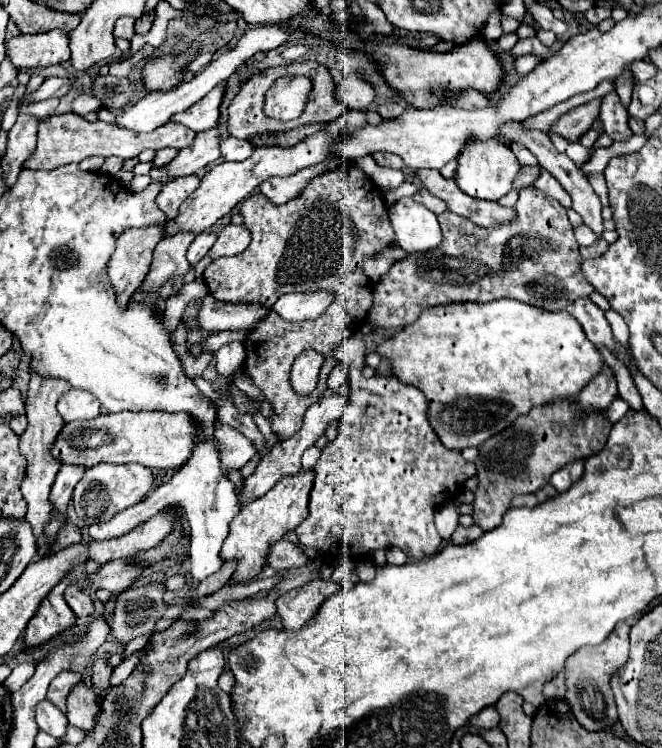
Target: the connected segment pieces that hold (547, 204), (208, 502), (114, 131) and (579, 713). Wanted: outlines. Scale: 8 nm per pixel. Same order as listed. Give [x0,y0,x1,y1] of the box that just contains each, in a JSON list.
[[366,188,594,330],[90,442,240,580],[22,114,196,170],[564,624,630,730]]

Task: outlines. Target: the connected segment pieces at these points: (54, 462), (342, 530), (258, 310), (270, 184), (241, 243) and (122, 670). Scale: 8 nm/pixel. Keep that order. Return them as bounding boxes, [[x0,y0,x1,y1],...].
[[20,374,82,558],[298,332,476,560],[198,296,270,330],[260,158,342,204],[194,224,250,280],[110,651,144,686]]

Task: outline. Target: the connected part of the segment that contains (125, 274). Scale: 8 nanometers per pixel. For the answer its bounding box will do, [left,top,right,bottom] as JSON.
[108,224,164,306]

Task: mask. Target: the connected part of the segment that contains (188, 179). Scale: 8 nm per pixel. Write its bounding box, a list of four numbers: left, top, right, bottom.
[156,176,200,220]

